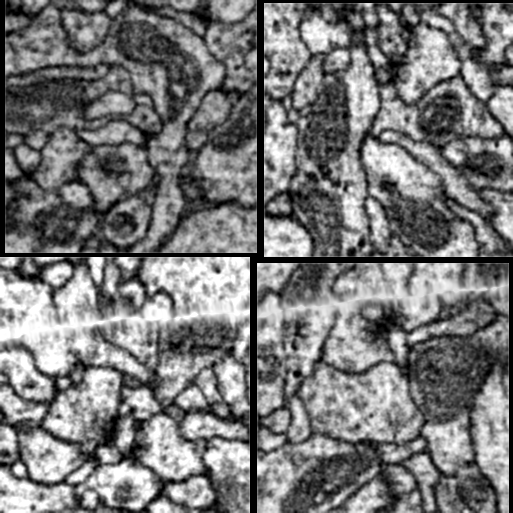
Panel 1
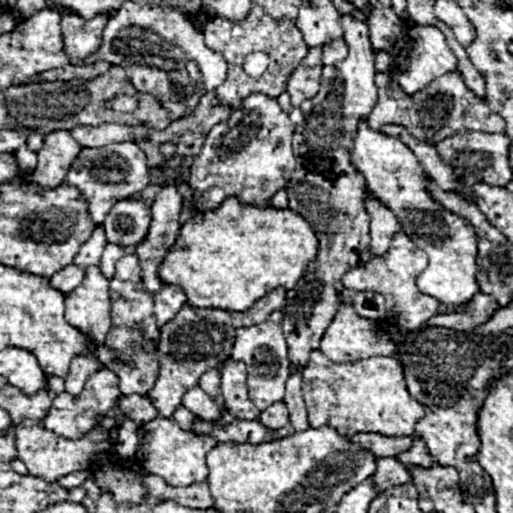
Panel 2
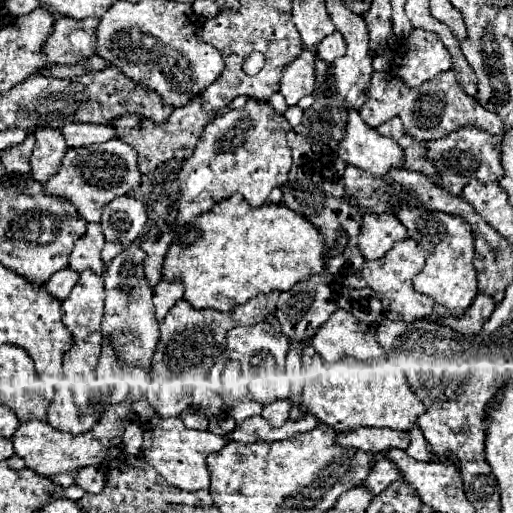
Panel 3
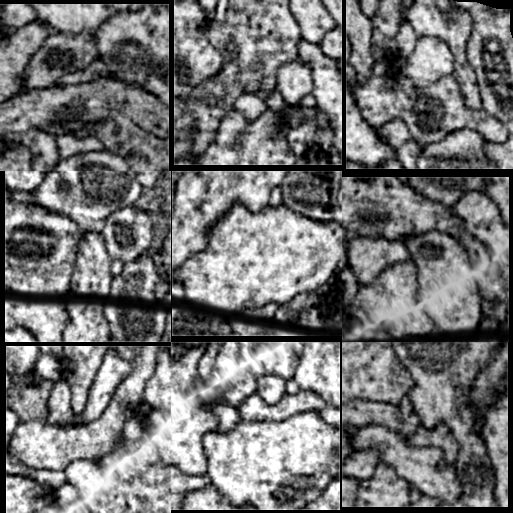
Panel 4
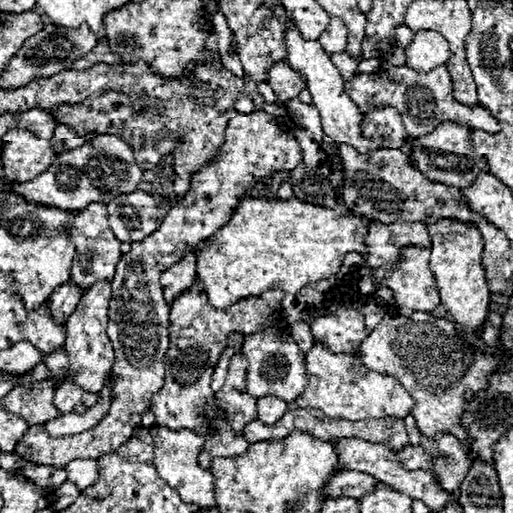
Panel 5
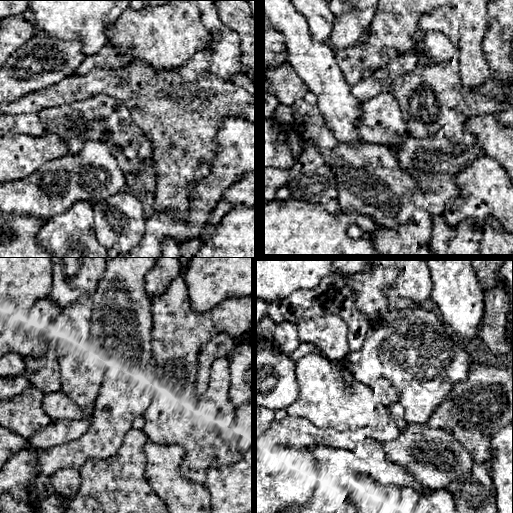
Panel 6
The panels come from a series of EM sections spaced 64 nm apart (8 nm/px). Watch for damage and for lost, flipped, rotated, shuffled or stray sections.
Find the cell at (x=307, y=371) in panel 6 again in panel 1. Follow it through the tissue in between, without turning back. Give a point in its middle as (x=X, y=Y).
(x=375, y=407)

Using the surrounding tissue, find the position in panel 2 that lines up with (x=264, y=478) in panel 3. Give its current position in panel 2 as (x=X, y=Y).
(x=260, y=478)

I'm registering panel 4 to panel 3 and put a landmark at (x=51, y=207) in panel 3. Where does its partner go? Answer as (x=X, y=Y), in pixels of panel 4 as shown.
(x=56, y=218)

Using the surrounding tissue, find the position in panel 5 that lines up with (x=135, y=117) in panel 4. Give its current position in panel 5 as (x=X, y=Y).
(x=136, y=104)

